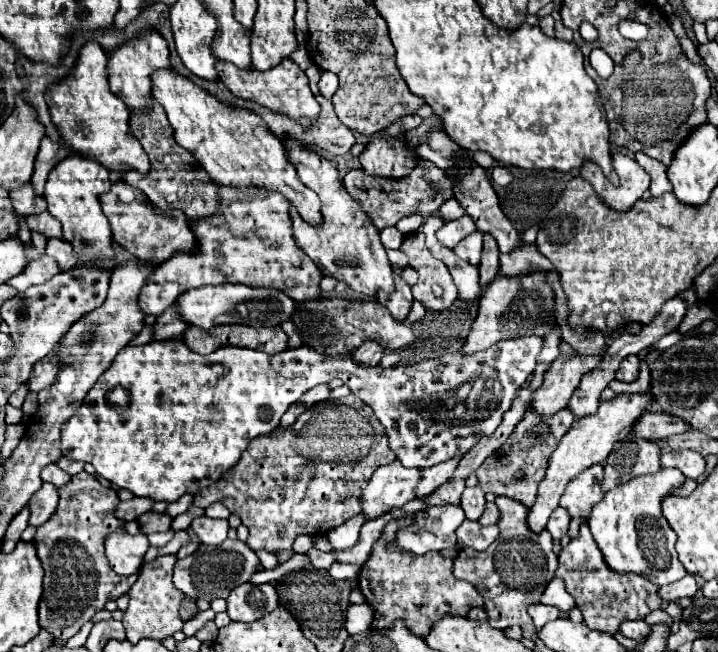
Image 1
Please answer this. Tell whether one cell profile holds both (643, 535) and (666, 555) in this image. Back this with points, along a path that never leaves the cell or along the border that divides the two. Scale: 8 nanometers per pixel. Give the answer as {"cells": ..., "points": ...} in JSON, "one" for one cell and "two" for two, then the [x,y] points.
{"cells":"one","points":[[656,542]]}

